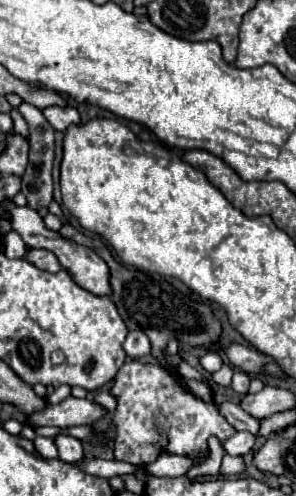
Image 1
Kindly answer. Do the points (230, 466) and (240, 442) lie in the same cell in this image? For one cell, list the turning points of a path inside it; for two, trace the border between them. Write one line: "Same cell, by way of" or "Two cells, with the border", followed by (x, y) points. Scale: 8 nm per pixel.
Two cells, with the border (226, 454), (232, 456), (243, 456)

